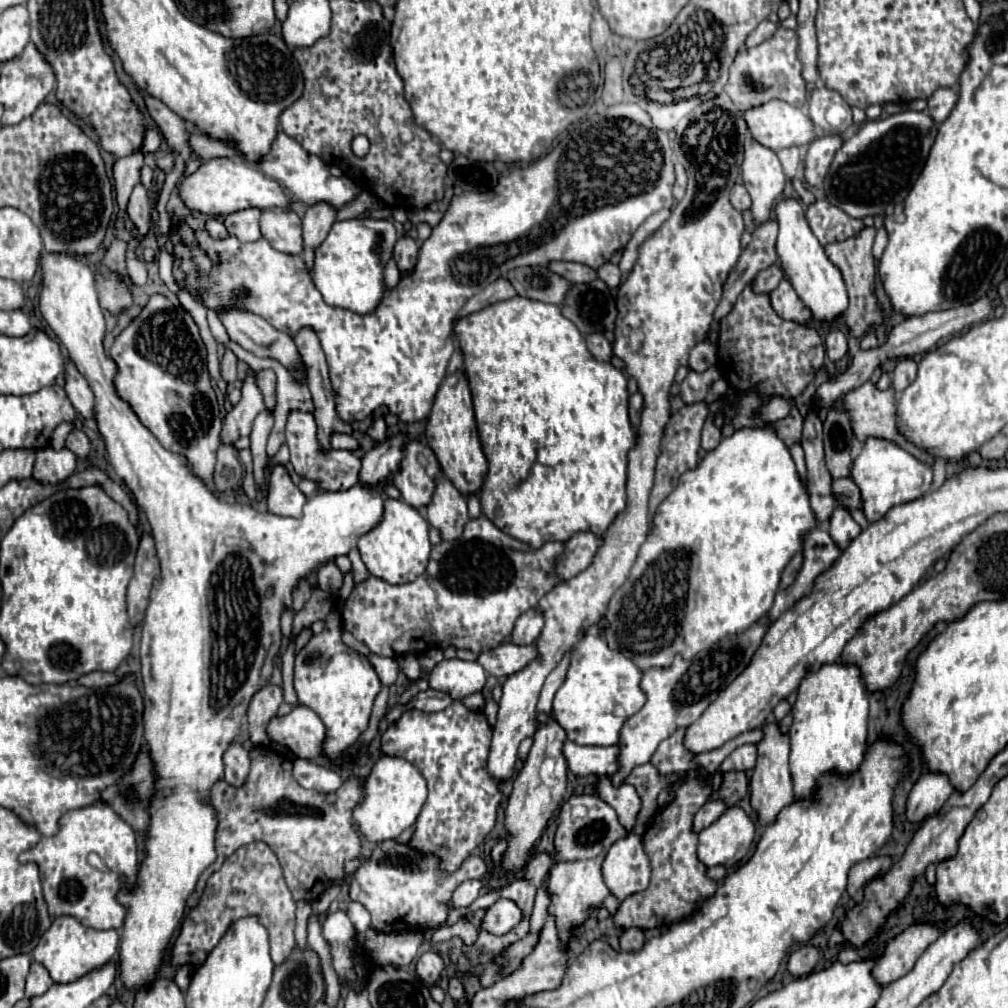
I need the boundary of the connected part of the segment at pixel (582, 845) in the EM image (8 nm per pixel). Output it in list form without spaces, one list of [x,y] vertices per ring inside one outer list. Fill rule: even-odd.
[[[574,795],[560,807],[560,823],[556,831],[556,853],[548,881],[544,883],[550,895],[548,915],[556,919],[558,937],[564,945],[574,939],[574,929],[584,925],[592,903],[602,903],[608,897],[608,887],[602,881],[602,861],[610,845],[628,831],[618,823],[616,811],[594,795]]]

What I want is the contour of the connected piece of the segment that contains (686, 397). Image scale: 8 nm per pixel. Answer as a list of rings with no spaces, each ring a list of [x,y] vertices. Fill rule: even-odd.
[[[708,369],[704,373],[690,371],[686,375],[686,379],[680,383],[682,401],[684,403],[700,403],[700,401],[704,401],[706,393],[708,393],[708,385],[712,383],[712,377],[716,381],[720,377],[720,371],[718,369]]]

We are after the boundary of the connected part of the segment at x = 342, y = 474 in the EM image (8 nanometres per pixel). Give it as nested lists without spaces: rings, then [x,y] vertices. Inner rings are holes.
[[[302,411],[290,413],[286,425],[286,445],[290,449],[290,463],[294,471],[304,479],[314,481],[320,489],[342,491],[358,483],[358,473],[362,467],[360,457],[354,451],[346,449],[322,449],[322,445],[318,445],[318,429],[312,413],[302,413]]]

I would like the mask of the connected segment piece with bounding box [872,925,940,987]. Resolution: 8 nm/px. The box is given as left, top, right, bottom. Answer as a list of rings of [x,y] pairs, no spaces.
[[[912,925],[900,933],[884,951],[884,955],[874,963],[872,977],[878,985],[888,985],[904,977],[924,953],[924,949],[934,943],[940,935],[938,927],[932,925]]]

